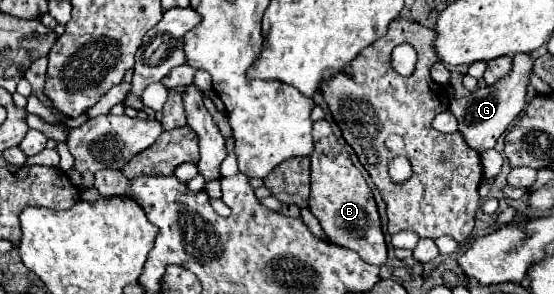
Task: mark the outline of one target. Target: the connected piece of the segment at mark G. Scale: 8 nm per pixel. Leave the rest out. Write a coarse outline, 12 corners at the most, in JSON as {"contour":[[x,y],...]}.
{"contour":[[534,58],[492,86],[450,98],[468,146],[494,148],[522,112]]}

